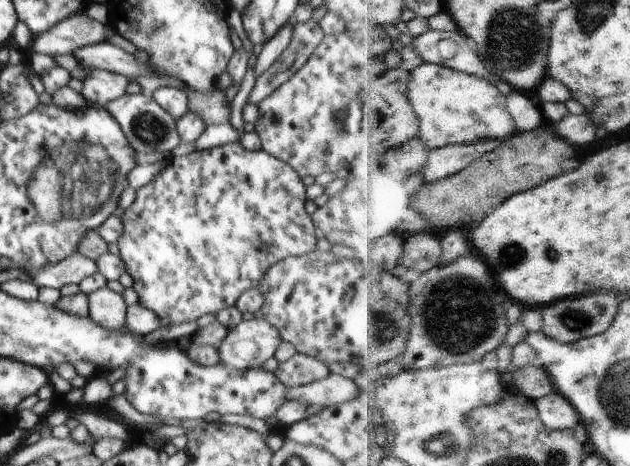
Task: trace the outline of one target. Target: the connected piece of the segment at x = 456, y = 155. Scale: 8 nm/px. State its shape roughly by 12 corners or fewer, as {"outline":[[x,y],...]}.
{"outline":[[506,142],[432,151],[422,170],[425,185],[454,177]]}

